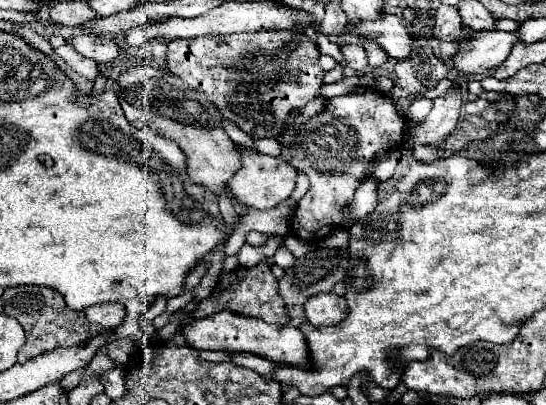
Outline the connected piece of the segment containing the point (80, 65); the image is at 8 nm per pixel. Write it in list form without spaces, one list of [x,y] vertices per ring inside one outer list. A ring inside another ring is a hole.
[[[61,45],[59,49],[55,49],[55,53],[57,53],[75,73],[79,73],[81,77],[85,77],[85,79],[89,79],[89,81],[97,79],[97,75],[99,75],[97,63],[91,61],[91,59],[81,57],[79,53],[75,53],[71,45]]]

